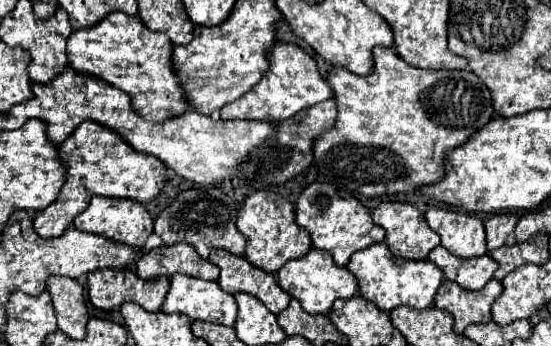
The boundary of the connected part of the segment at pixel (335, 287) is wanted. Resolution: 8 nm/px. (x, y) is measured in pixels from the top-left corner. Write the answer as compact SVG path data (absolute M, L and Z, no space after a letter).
M312 249L306 257L302 259L294 259L288 261L278 273L276 279L280 283L280 287L290 293L294 299L300 301L302 309L312 313L312 315L320 315L320 313L328 313L332 309L332 303L336 299L346 299L352 295L358 295L358 283L356 277L348 271L348 267L338 267L332 259L332 255L328 251L320 251L320 249Z

